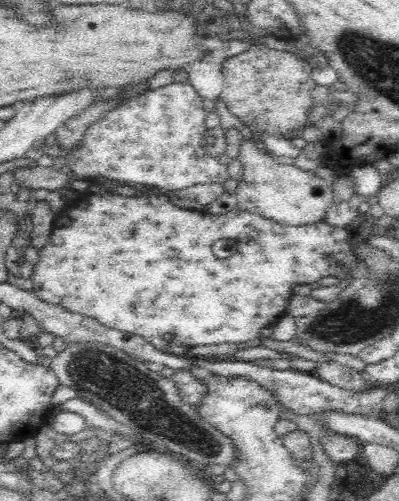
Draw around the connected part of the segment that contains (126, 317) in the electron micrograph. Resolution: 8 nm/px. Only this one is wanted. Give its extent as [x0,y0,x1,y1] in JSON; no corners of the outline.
[30,192,360,351]

